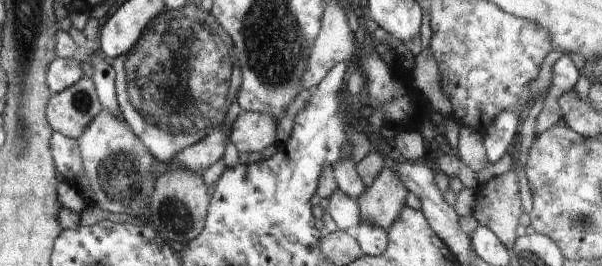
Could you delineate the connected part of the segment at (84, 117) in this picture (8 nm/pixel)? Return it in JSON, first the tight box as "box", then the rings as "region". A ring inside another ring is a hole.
{"box":[49,76,102,140],"region":[[[85,76],[77,85],[51,98],[49,123],[56,132],[65,133],[78,140],[83,137],[101,110],[102,103],[95,87],[95,79]]]}

